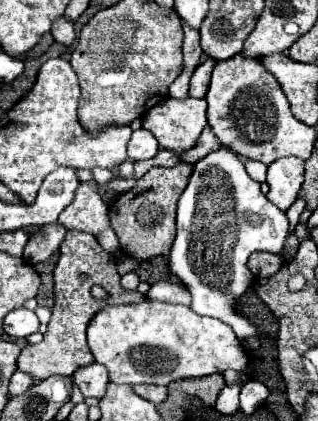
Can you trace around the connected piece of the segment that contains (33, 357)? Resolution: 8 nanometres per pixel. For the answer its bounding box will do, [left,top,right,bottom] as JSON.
[18,229,144,381]

